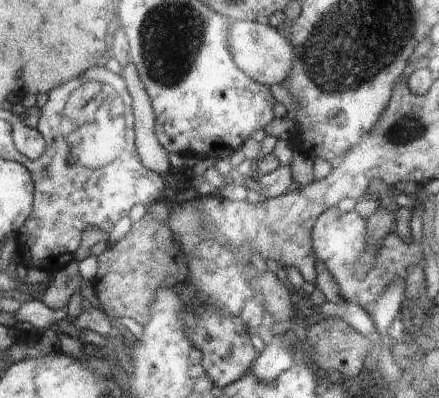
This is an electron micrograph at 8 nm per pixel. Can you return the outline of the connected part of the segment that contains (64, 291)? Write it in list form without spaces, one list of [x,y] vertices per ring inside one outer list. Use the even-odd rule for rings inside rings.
[[[76,258],[65,265],[65,269],[58,270],[52,275],[52,280],[49,286],[42,294],[42,302],[49,307],[49,309],[61,309],[68,304],[70,297],[75,292],[80,292],[82,277],[78,269],[78,261]]]

